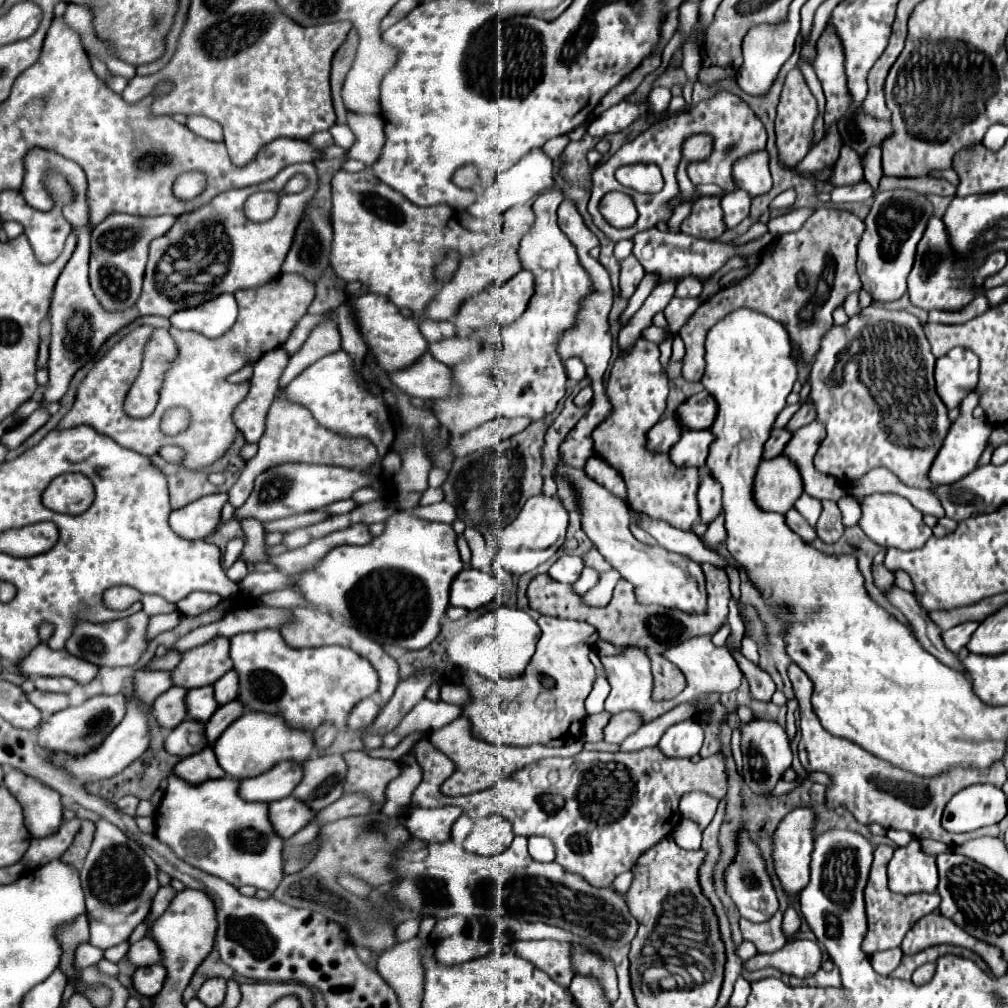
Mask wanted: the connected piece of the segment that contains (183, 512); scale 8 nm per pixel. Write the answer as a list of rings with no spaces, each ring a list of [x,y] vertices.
[[[214,493],[192,501],[188,507],[170,513],[170,527],[184,539],[206,539],[220,525],[220,511],[228,501],[226,493]]]

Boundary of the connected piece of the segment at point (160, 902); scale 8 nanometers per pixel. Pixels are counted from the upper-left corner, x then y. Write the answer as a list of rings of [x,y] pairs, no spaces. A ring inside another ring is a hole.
[[[160,887],[160,889],[158,889],[158,893],[156,893],[156,897],[154,897],[152,911],[150,911],[150,915],[148,915],[148,933],[146,933],[146,935],[150,935],[150,929],[152,929],[154,921],[168,909],[172,897],[174,897],[174,891],[172,891],[170,887]]]

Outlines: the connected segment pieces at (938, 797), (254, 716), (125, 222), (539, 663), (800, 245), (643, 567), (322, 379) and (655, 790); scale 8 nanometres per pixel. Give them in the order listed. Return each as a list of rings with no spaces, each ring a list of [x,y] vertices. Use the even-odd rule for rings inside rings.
[[[796,663],[788,667],[788,677],[794,687],[794,695],[800,701],[802,711],[802,741],[798,745],[798,757],[806,771],[824,771],[830,773],[834,779],[834,785],[828,787],[826,799],[830,809],[836,809],[838,805],[846,805],[846,809],[856,817],[858,823],[872,825],[878,823],[884,829],[904,829],[910,831],[916,839],[936,839],[946,845],[962,845],[964,841],[982,837],[982,835],[1000,835],[998,827],[992,827],[992,831],[974,831],[974,835],[950,835],[940,819],[946,803],[964,787],[974,783],[990,783],[1002,787],[1006,781],[1004,765],[998,761],[988,769],[950,769],[936,777],[918,777],[910,771],[904,771],[884,759],[876,759],[872,753],[864,751],[856,743],[848,739],[840,739],[836,735],[830,735],[818,721],[816,713],[810,705],[812,695],[812,681],[800,671]]]
[[[264,711],[244,713],[214,741],[214,753],[216,753],[220,767],[230,777],[236,777],[236,779],[256,777],[268,769],[272,769],[278,761],[284,761],[284,759],[304,761],[310,757],[312,751],[314,751],[314,737],[310,731],[288,727],[280,715],[272,715],[272,713],[264,713]],[[272,723],[278,725],[278,731],[268,727]]]
[[[110,213],[92,231],[92,255],[90,255],[90,285],[106,311],[130,309],[142,291],[144,265],[148,257],[148,245],[152,239],[164,235],[168,227],[176,223],[174,215],[160,217],[132,217],[128,213]]]
[[[540,617],[538,619],[542,637],[536,647],[536,653],[526,667],[526,671],[514,679],[502,679],[492,681],[488,677],[482,677],[474,671],[448,665],[444,677],[452,683],[460,683],[468,689],[470,699],[462,705],[462,715],[472,723],[472,735],[480,741],[490,741],[496,745],[548,745],[554,739],[580,739],[582,737],[582,723],[586,717],[584,701],[592,691],[592,683],[596,679],[596,669],[590,661],[590,651],[594,643],[598,641],[598,633],[592,625],[584,621],[570,621],[570,619],[556,619],[556,617]]]
[[[818,207],[808,221],[796,233],[776,237],[764,247],[756,269],[740,279],[730,289],[720,289],[708,301],[704,301],[692,319],[680,329],[680,337],[686,345],[682,359],[682,377],[686,381],[700,381],[706,369],[704,341],[706,333],[726,315],[738,307],[758,311],[784,325],[790,345],[792,359],[804,361],[808,367],[814,363],[820,349],[820,339],[832,327],[832,313],[844,303],[844,299],[862,289],[856,273],[856,243],[864,233],[864,223],[856,215],[842,209]]]
[[[560,465],[558,471],[572,483],[572,489],[578,495],[578,507],[582,513],[582,529],[600,555],[626,579],[634,585],[636,599],[640,603],[660,603],[662,607],[680,607],[684,611],[700,613],[706,603],[706,583],[702,567],[686,555],[666,551],[664,547],[648,547],[640,543],[628,529],[630,525],[630,507],[624,499],[612,495],[608,489],[592,481],[584,471]]]
[[[336,351],[332,355],[322,357],[308,369],[304,369],[282,393],[288,401],[296,401],[298,405],[304,405],[314,419],[326,427],[332,429],[340,435],[348,437],[368,437],[378,453],[380,459],[392,449],[396,431],[390,421],[390,411],[382,399],[382,395],[376,395],[368,391],[360,379],[360,375],[354,369],[354,363],[346,351]]]
[[[426,739],[418,741],[414,751],[424,769],[424,779],[412,793],[412,805],[458,805],[468,815],[460,815],[460,819],[452,825],[452,837],[450,835],[448,840],[451,847],[464,849],[464,841],[470,833],[474,833],[478,819],[488,815],[504,815],[506,818],[502,816],[502,819],[512,821],[514,833],[518,835],[550,837],[556,845],[556,863],[560,863],[566,871],[584,875],[584,879],[588,879],[588,883],[594,887],[610,887],[620,873],[630,871],[636,865],[638,857],[646,849],[668,835],[670,811],[672,829],[676,827],[680,821],[678,803],[684,793],[700,789],[716,799],[722,799],[728,791],[726,757],[722,753],[694,763],[690,759],[666,757],[658,747],[646,747],[634,753],[582,751],[572,759],[542,759],[514,771],[510,777],[496,781],[484,791],[448,797],[440,793],[437,778],[448,778],[454,772],[455,764]],[[562,771],[570,775],[568,785],[554,785],[556,773]]]

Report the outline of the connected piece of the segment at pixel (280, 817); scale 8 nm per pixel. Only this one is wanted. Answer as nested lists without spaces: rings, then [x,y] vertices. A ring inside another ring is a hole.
[[[292,795],[270,803],[270,821],[276,833],[284,839],[290,839],[294,833],[306,827],[314,819],[314,815],[316,811],[312,811],[308,805]]]

